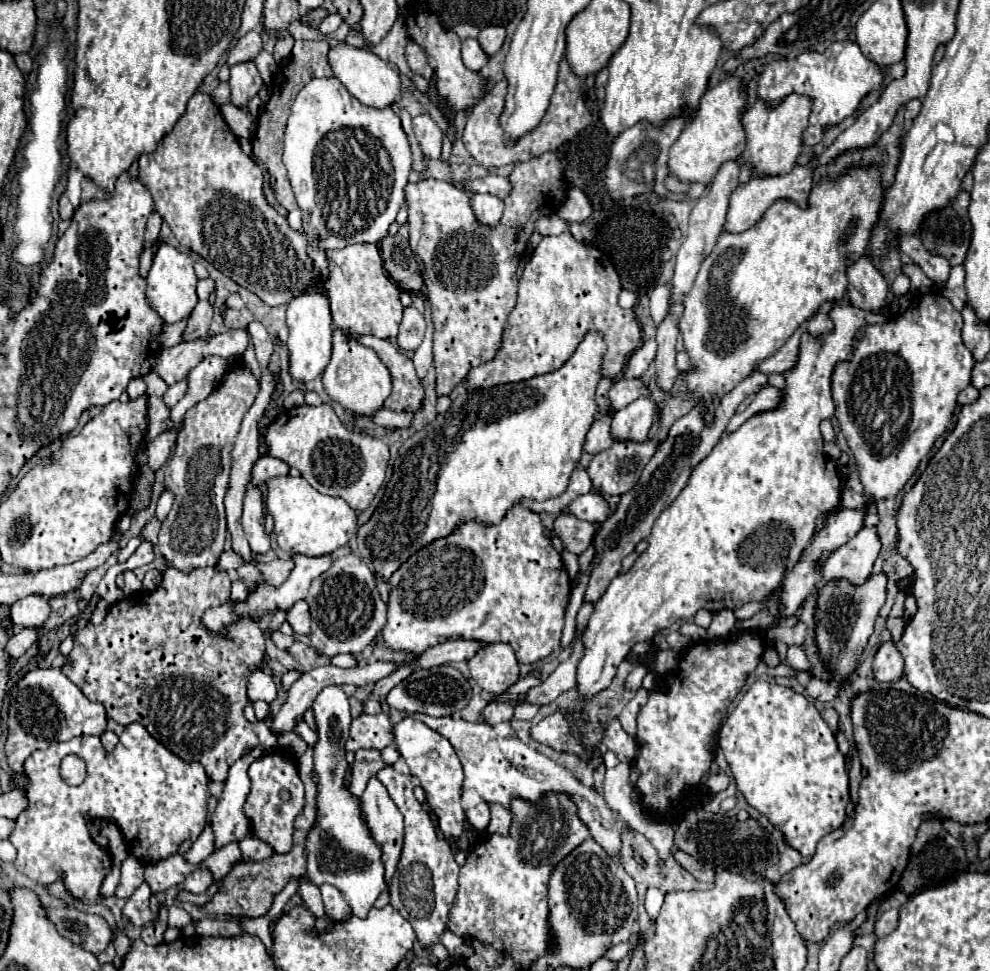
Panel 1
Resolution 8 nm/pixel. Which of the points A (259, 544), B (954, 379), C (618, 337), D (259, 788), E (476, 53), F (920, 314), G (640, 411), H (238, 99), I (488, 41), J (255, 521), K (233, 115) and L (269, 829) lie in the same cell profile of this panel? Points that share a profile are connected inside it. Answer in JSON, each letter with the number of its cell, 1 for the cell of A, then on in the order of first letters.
{"A":1,"B":2,"C":3,"D":4,"E":5,"F":2,"G":6,"H":7,"I":8,"J":1,"K":9,"L":4}

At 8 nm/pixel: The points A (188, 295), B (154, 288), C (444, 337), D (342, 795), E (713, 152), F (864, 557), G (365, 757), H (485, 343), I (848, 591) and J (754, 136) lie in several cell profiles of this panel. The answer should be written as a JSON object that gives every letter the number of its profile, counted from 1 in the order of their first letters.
{"A":1,"B":1,"C":2,"D":3,"E":4,"F":5,"G":6,"H":2,"I":7,"J":8}

